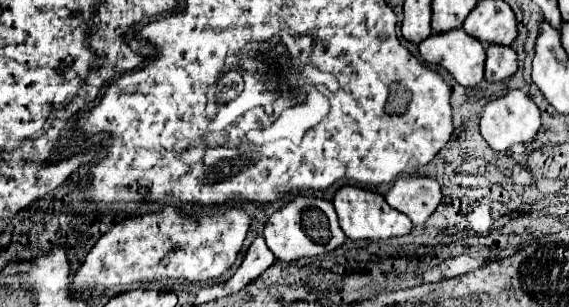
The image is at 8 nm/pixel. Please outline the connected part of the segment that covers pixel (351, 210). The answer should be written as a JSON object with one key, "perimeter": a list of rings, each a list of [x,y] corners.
{"perimeter":[[[344,185],[334,195],[334,207],[336,207],[338,219],[340,219],[342,231],[352,241],[356,241],[356,239],[378,241],[378,239],[388,239],[388,237],[396,237],[396,235],[406,235],[412,227],[412,221],[406,215],[400,215],[400,211],[388,207],[386,199],[380,193],[374,193],[370,189]]]}

